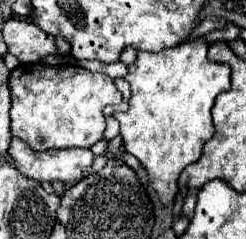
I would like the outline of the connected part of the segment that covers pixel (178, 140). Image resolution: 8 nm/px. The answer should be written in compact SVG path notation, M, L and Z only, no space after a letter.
M194 38L188 44L178 44L174 48L166 48L162 52L138 52L134 64L128 66L126 80L132 88L130 108L124 114L114 114L120 122L120 136L124 140L124 150L134 154L142 168L148 172L148 182L156 190L160 202L164 206L172 206L178 192L178 178L188 164L194 164L202 156L203 146L214 134L212 122L212 106L220 92L230 88L230 66L216 64L208 60L208 44L204 38Z

